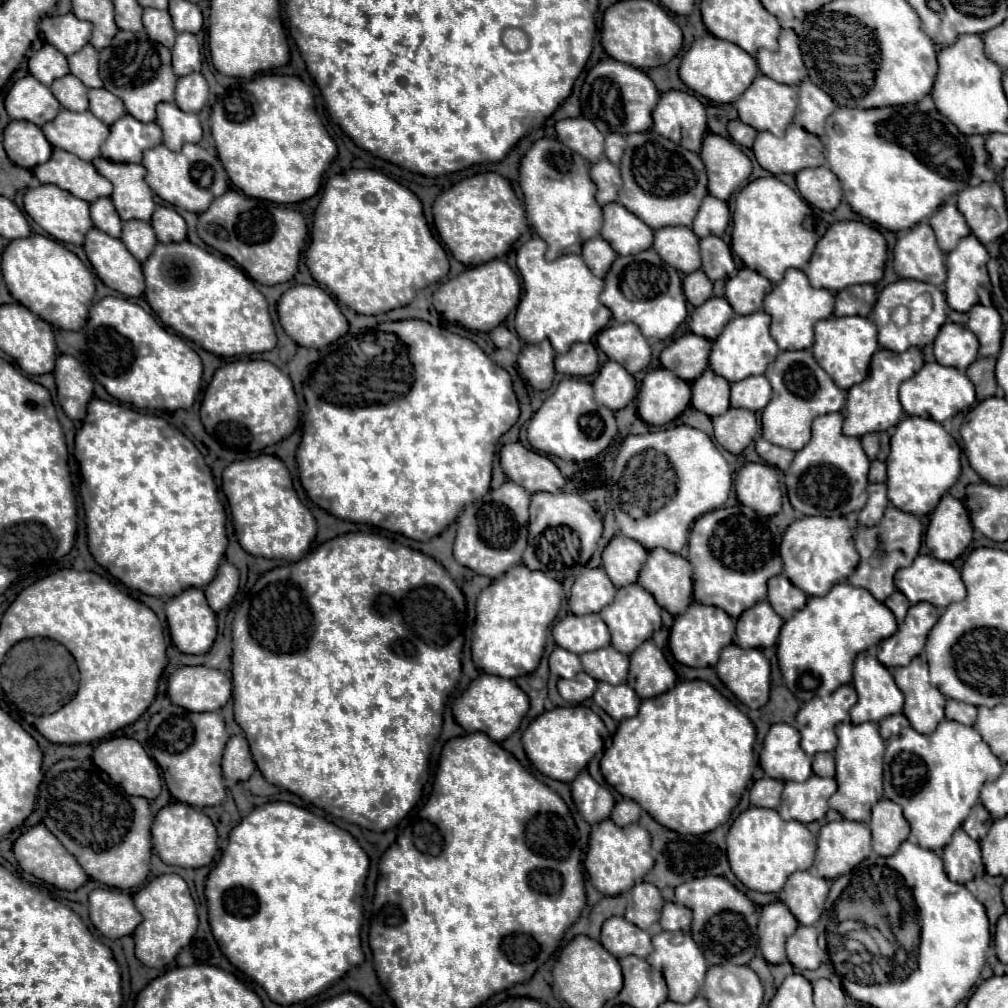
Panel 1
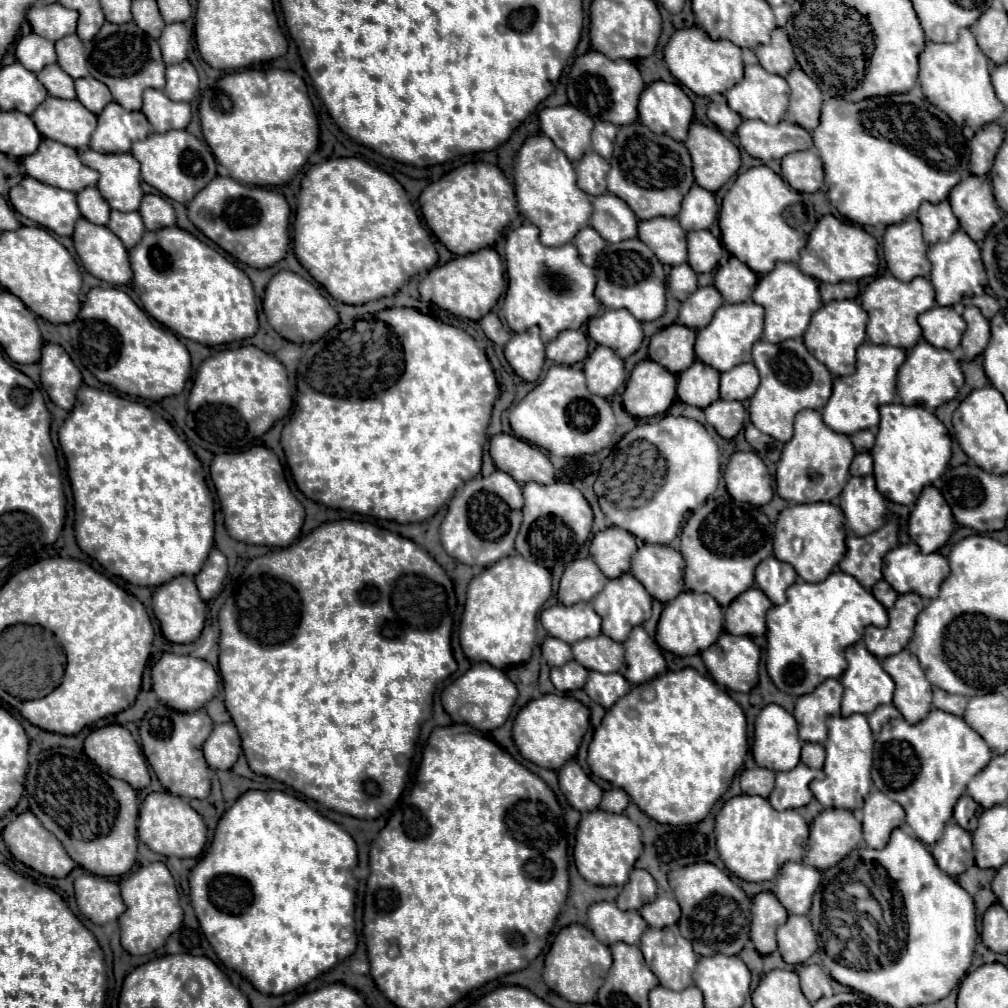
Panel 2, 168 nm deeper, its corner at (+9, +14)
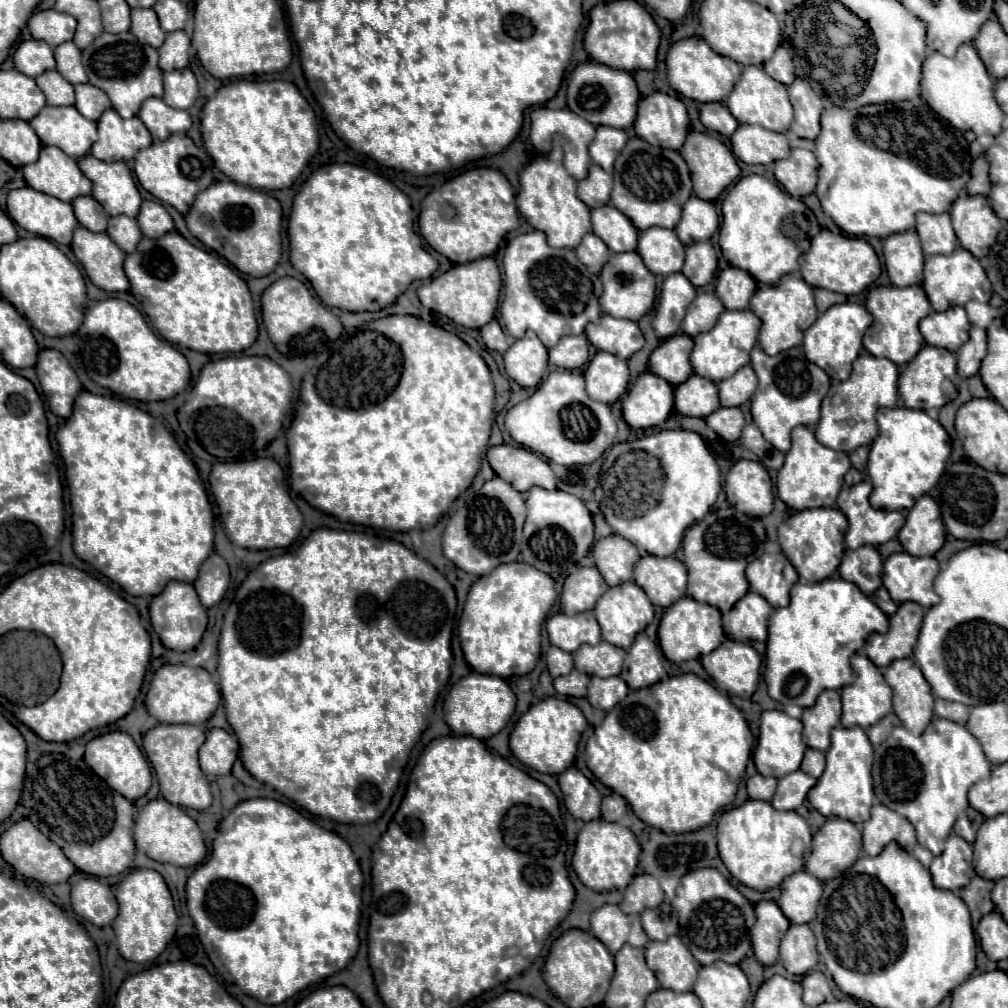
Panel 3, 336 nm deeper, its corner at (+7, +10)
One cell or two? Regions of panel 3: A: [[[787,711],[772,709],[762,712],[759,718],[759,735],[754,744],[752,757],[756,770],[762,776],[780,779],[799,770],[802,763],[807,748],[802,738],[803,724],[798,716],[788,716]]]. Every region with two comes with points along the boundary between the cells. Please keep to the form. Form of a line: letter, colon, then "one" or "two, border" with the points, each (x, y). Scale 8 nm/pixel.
A: one

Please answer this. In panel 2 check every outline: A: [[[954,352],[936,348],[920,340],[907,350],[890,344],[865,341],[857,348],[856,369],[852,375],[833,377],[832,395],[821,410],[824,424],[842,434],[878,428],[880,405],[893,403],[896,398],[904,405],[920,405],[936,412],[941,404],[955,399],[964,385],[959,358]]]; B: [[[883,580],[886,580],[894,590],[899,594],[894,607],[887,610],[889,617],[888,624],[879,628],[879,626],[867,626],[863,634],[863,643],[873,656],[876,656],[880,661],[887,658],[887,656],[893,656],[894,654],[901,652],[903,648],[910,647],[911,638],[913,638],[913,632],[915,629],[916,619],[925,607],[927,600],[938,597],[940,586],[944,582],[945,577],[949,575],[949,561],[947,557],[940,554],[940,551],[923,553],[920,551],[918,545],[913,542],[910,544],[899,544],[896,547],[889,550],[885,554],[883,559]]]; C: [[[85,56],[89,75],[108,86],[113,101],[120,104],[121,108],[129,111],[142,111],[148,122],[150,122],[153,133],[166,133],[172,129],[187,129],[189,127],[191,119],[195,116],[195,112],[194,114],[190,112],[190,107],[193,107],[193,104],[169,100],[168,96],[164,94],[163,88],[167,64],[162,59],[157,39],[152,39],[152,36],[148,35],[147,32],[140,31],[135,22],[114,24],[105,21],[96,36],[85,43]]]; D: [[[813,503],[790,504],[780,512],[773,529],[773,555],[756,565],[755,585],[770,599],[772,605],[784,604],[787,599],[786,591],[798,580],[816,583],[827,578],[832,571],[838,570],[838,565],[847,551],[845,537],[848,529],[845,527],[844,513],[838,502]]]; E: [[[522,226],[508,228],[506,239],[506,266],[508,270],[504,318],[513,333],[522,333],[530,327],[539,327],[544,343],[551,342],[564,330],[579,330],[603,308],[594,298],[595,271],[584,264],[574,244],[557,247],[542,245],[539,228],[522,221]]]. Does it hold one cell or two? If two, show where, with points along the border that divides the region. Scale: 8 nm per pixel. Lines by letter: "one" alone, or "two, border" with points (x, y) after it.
A: two, border (906, 350), (905, 359), (896, 372), (896, 397)
B: two, border (899, 595), (908, 591), (916, 591), (926, 601)
C: two, border (162, 90), (148, 88), (142, 94), (141, 110)
D: two, border (773, 554), (781, 561), (789, 563), (798, 579)
E: one

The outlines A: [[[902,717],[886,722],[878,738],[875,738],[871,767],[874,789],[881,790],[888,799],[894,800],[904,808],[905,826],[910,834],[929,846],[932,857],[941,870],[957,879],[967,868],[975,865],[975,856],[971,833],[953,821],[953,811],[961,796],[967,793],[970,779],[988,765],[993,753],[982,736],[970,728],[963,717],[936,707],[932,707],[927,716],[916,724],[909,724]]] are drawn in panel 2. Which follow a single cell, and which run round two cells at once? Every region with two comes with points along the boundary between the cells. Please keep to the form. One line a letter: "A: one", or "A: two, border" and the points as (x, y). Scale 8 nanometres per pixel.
A: two, border (952, 819), (944, 825), (942, 834), (930, 848)

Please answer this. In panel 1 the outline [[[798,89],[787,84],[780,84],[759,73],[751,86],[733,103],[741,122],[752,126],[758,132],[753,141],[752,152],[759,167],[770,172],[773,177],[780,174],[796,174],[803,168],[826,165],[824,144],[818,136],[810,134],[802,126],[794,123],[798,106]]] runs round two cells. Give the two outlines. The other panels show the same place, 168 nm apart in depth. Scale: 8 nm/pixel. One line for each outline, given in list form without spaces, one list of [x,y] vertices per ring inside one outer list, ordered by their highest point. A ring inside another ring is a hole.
[[[759,73],[753,79],[751,86],[743,92],[743,95],[733,105],[741,122],[744,122],[747,126],[752,126],[756,132],[766,131],[782,137],[787,127],[794,123],[798,100],[798,89],[796,87],[780,84],[769,78],[769,76]]]
[[[796,123],[788,126],[782,137],[775,136],[771,132],[759,132],[754,138],[752,150],[759,167],[770,172],[773,177],[778,177],[780,174],[794,175],[803,168],[819,167],[827,164],[824,144],[821,143],[820,137],[810,134]]]

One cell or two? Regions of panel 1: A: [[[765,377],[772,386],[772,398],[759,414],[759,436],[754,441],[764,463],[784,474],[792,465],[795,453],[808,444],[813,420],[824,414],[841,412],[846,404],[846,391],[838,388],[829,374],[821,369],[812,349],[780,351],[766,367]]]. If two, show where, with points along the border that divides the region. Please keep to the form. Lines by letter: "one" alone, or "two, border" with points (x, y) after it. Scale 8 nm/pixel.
A: two, border (759, 436), (761, 435), (776, 445), (790, 449), (794, 453)

